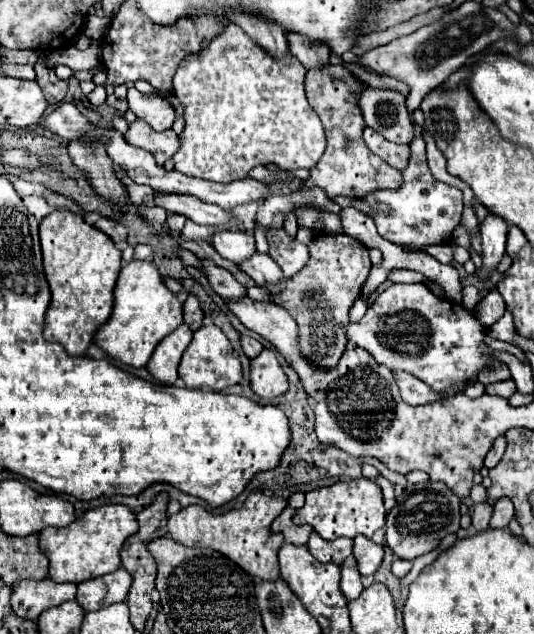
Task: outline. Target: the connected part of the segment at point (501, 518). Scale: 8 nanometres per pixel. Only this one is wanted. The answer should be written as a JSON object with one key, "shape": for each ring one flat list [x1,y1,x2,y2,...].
{"shape":[[499,498,495,500,493,504,493,516,491,516,491,522,497,522,501,526,507,526,509,520,513,516,513,502,509,498]]}

